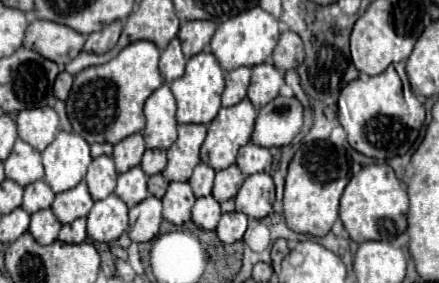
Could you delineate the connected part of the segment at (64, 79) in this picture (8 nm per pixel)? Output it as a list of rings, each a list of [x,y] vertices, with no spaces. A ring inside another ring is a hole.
[[[62,71],[62,73],[56,77],[56,83],[54,83],[54,97],[66,101],[66,97],[68,97],[68,93],[70,93],[70,87],[72,87],[72,81],[74,81],[74,77],[72,77],[70,73]]]

